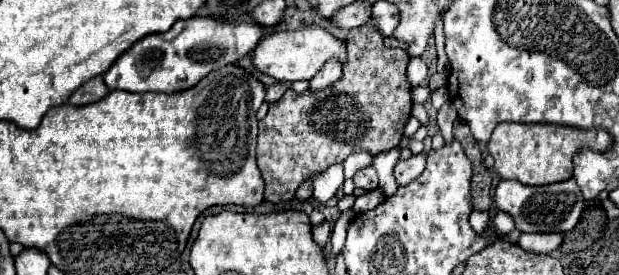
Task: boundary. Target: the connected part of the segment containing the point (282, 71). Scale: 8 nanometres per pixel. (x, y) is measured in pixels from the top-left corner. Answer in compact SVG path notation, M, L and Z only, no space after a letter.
M312 24L312 26L304 26L300 30L290 30L290 32L276 32L266 36L254 50L252 60L256 64L258 70L266 72L268 76L272 76L274 80L286 80L286 82L294 82L294 80L310 80L316 72L322 70L322 66L328 60L338 60L340 64L346 62L346 42L332 36L328 30Z

